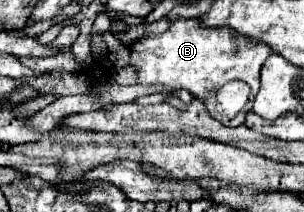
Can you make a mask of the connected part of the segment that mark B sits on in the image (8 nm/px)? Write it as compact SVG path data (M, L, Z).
M178 19L164 33L148 33L136 43L130 45L130 65L136 69L136 85L144 87L164 87L164 89L186 89L196 99L202 99L208 113L218 119L222 125L238 127L244 123L246 113L252 109L254 95L260 89L260 69L268 55L270 47L262 47L262 43L246 43L246 39L238 39L234 31L198 27L198 19Z

